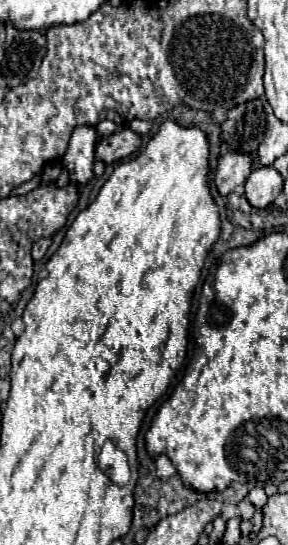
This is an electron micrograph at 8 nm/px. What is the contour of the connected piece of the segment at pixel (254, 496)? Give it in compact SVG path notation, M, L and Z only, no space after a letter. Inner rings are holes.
M257 485L255 489L251 489L249 495L247 495L247 499L249 499L257 509L261 509L261 507L267 503L267 495L265 495L265 491L263 491L261 485Z

